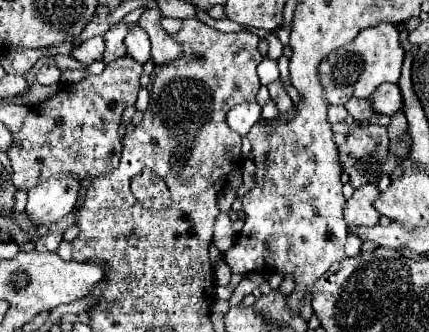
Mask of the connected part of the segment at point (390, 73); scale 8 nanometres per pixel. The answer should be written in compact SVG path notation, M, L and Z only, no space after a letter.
M377 23L363 29L351 43L329 53L319 65L321 85L325 89L325 99L331 105L345 105L347 99L359 97L367 99L381 83L397 83L401 75L405 51L399 43L399 31L391 23Z

